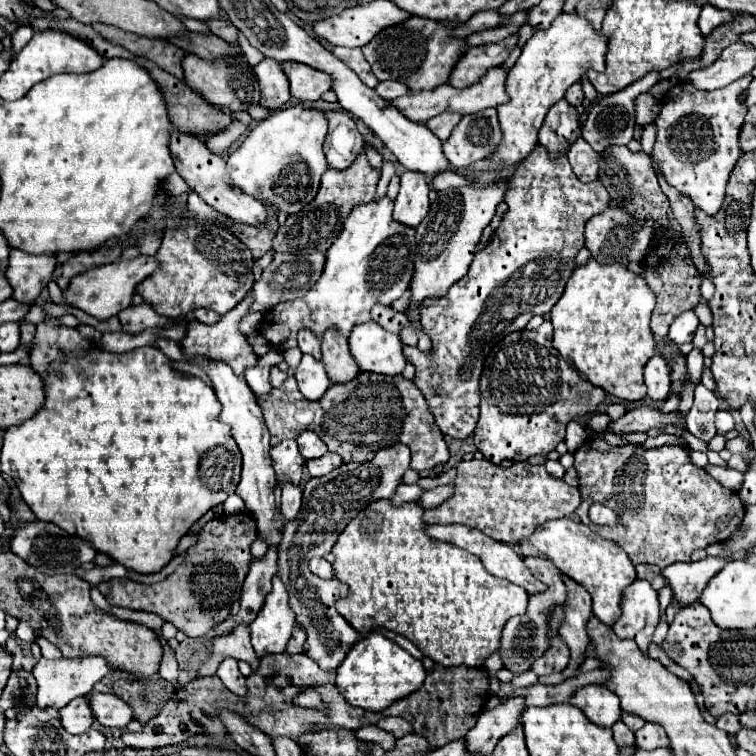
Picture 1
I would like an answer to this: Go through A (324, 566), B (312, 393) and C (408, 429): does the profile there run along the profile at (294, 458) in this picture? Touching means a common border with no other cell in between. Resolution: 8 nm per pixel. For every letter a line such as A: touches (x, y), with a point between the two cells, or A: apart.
A: apart
B: apart
C: touches (283, 440)

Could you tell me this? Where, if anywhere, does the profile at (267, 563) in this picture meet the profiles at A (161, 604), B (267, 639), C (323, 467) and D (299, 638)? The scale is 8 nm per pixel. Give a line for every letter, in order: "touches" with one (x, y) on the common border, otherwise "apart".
A: touches (244, 579)
B: touches (264, 598)
C: apart
D: apart

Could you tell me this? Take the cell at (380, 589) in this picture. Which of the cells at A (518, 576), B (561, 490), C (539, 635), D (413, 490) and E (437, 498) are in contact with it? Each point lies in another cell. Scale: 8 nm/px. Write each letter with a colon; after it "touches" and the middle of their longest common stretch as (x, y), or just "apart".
A: touches (478, 558)
B: touches (423, 518)
C: touches (501, 634)
D: touches (402, 503)
E: touches (422, 505)

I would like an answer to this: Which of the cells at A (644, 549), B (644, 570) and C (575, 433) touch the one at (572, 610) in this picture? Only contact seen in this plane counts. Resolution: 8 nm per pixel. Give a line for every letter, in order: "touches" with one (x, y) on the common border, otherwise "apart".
A: apart
B: apart
C: apart

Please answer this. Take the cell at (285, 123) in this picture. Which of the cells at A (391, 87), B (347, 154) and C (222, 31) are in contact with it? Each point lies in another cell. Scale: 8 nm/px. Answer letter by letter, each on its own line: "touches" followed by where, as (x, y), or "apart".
A: apart
B: touches (324, 138)
C: apart

